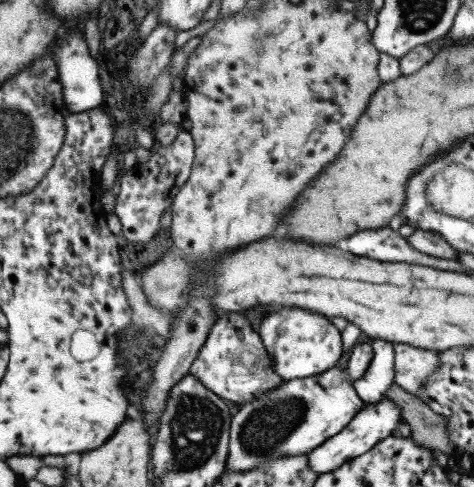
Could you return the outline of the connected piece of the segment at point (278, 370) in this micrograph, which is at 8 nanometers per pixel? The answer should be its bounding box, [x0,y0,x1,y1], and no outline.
[256,309,344,382]

